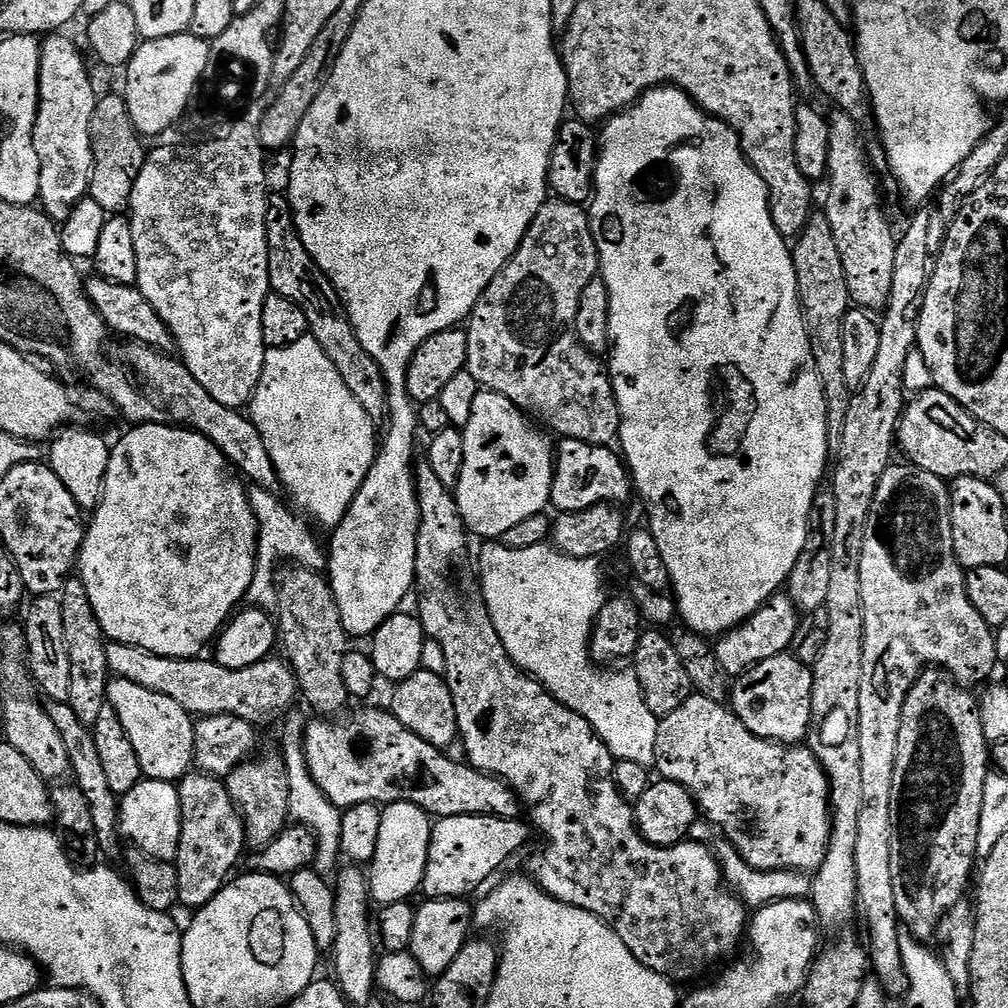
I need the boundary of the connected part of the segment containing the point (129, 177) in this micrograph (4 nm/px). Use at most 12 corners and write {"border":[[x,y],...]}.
{"border":[[123,95],[90,118],[88,196],[104,214],[131,205],[145,141]]}

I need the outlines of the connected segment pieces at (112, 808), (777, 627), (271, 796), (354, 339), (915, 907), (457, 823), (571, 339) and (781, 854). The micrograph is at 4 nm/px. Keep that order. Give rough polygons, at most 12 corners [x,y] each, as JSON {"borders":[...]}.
{"borders":[[[48,700],[98,846],[120,852],[120,801],[110,790],[89,725],[63,700]],[[774,593],[714,647],[735,678],[785,655],[801,615]],[[279,751],[226,778],[244,839],[265,848],[289,827],[290,784]],[[269,195],[268,283],[362,410],[385,415],[382,370],[302,246],[287,195]],[[933,666],[902,706],[890,878],[921,942],[961,907],[990,741]],[[439,817],[422,890],[459,899],[530,838],[521,819]],[[545,200],[466,321],[466,371],[565,440],[620,411],[576,333],[600,255]],[[693,694],[654,768],[748,868],[815,874],[832,833],[807,746]]]}

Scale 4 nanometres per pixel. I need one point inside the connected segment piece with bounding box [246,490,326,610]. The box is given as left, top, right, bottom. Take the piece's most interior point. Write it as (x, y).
(283, 536)

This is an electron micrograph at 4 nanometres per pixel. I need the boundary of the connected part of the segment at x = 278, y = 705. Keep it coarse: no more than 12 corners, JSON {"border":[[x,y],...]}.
{"border":[[105,647],[109,673],[193,718],[260,726],[293,707],[292,665],[230,670],[212,658]]}

